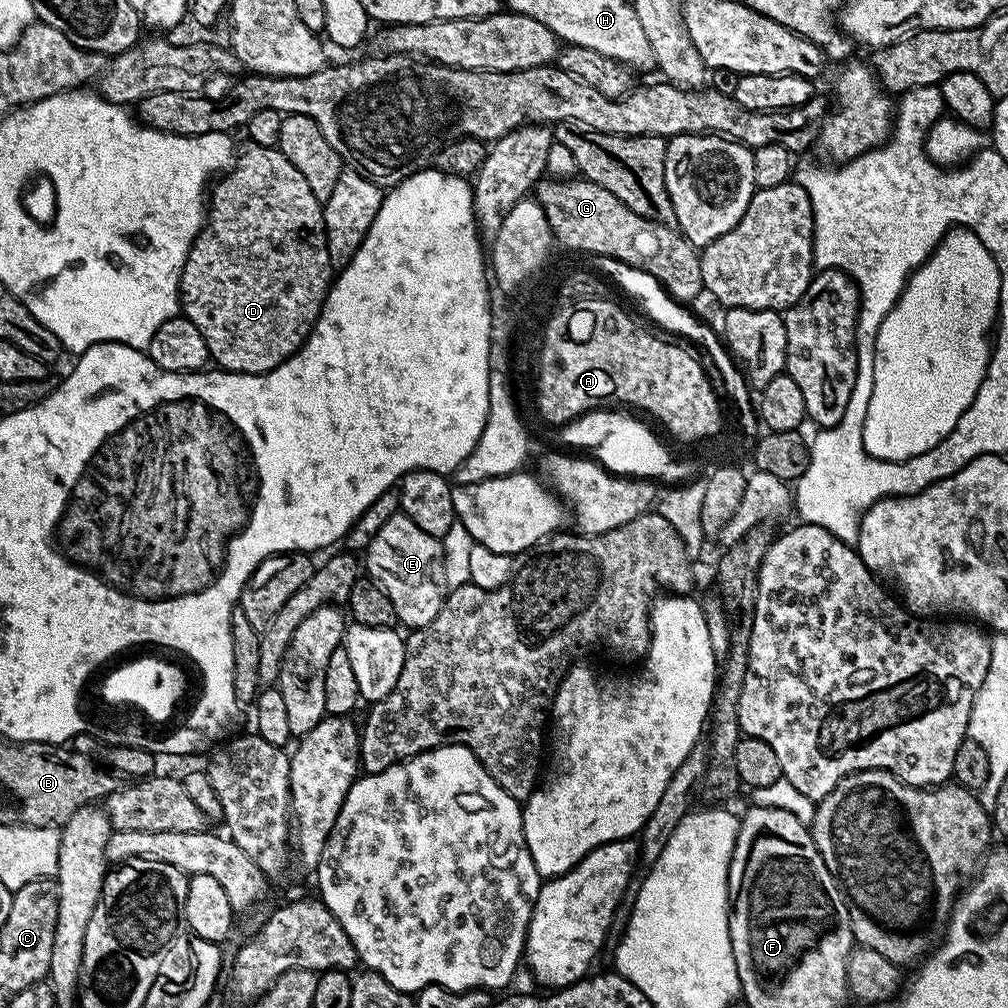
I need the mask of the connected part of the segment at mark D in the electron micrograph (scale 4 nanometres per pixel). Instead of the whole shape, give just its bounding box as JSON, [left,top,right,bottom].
[180,144,334,374]

